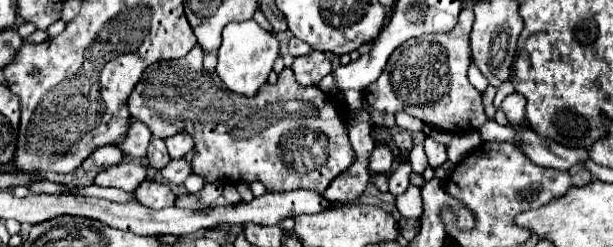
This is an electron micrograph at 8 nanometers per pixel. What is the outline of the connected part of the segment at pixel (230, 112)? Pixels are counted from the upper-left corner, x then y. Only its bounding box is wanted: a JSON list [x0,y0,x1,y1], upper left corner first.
[128,45,354,193]

